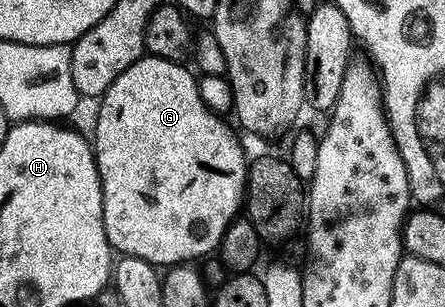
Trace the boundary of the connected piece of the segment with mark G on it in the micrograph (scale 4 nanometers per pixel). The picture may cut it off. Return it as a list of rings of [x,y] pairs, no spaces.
[[[142,55],[99,99],[101,105],[97,109],[97,126],[93,129],[91,144],[93,156],[97,159],[97,173],[101,177],[101,198],[103,199],[103,223],[105,234],[110,246],[118,254],[126,257],[138,257],[144,261],[150,261],[158,267],[172,267],[182,263],[196,262],[196,257],[208,258],[218,248],[227,231],[228,225],[242,212],[243,202],[246,200],[246,170],[247,158],[237,142],[237,137],[224,125],[222,118],[212,113],[203,103],[203,97],[199,95],[197,86],[198,78],[192,68],[184,69],[186,66],[179,61],[168,61],[158,57]]]

